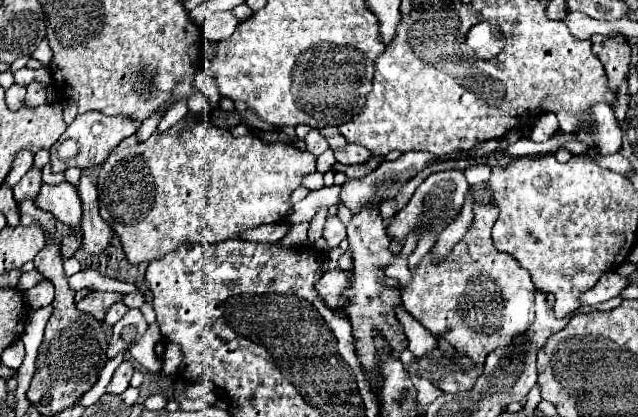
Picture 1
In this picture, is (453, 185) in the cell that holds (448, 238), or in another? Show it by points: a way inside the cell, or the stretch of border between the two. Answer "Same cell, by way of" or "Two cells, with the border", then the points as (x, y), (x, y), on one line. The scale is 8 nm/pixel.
Two cells, with the border (436, 238), (451, 223), (452, 218), (455, 218), (460, 213), (464, 202), (467, 200), (469, 185)

